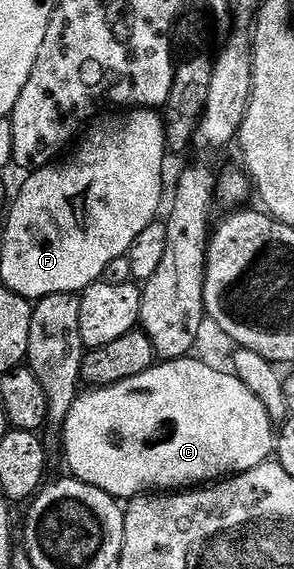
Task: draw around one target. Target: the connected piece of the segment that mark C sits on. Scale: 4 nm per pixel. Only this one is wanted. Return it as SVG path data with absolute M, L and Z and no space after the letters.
M195 357L168 359L155 362L146 371L120 380L118 383L83 390L67 415L66 423L63 424L60 432L60 439L62 439L63 449L66 450L66 463L70 466L69 474L73 478L113 495L119 501L129 501L147 493L170 493L175 489L190 489L195 485L206 485L211 481L236 475L239 471L247 471L256 465L267 462L276 451L276 427L270 424L268 412L270 412L268 407L235 374L216 372Z

